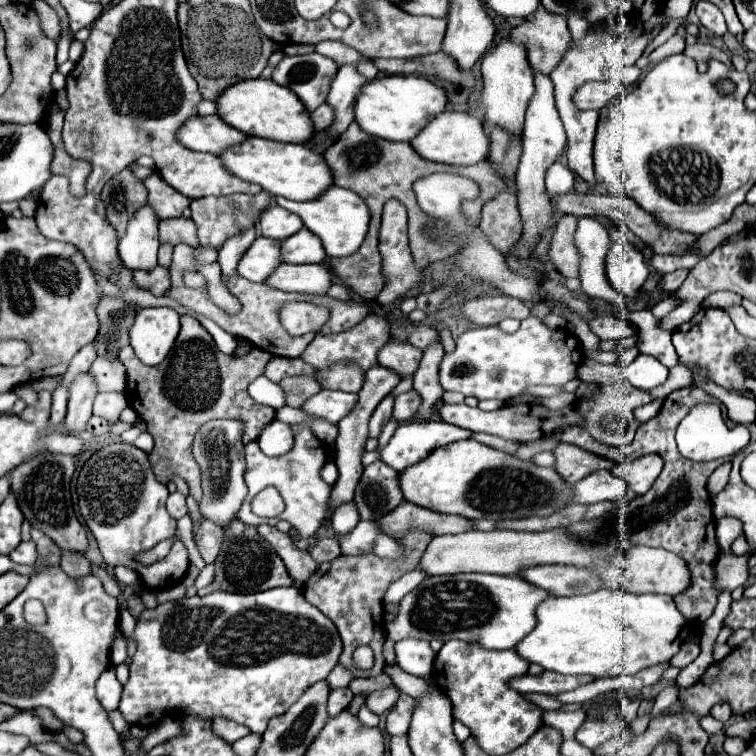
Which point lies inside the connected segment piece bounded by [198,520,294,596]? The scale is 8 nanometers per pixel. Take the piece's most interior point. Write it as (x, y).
(246, 563)

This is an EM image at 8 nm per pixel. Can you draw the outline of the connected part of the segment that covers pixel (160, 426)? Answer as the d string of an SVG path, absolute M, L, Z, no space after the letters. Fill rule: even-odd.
M186 314L180 316L180 324L182 324L182 328L180 328L180 334L176 338L176 344L174 344L172 352L158 366L142 364L136 358L136 354L134 354L134 350L130 346L124 346L120 350L120 360L126 366L126 390L124 390L124 396L126 396L128 404L138 412L138 416L144 418L144 422L148 426L148 432L154 436L154 448L152 448L152 454L150 454L150 464L152 464L152 470L154 470L158 482L168 484L170 476L180 476L180 478L186 480L194 500L200 500L200 470L198 470L198 464L192 458L192 450L190 450L194 434L208 420L236 418L245 423L242 436L244 444L259 437L262 428L274 420L276 410L270 408L270 406L262 406L262 404L254 402L248 396L246 388L248 388L248 384L252 380L256 380L258 376L264 374L264 368L266 368L268 360L272 358L272 354L268 354L262 348L254 346L246 356L234 356L234 354L228 356L228 354L224 354L224 352L220 352L216 348L216 344L212 340L212 336L208 334L208 330L194 316L186 316Z

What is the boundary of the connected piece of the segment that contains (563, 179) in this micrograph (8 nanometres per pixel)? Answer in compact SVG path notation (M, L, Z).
M560 160L550 164L546 170L546 190L550 196L562 196L572 190L574 184L574 174L568 166L564 166Z

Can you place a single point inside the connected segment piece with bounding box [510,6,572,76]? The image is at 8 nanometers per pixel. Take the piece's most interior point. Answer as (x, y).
(546, 39)

